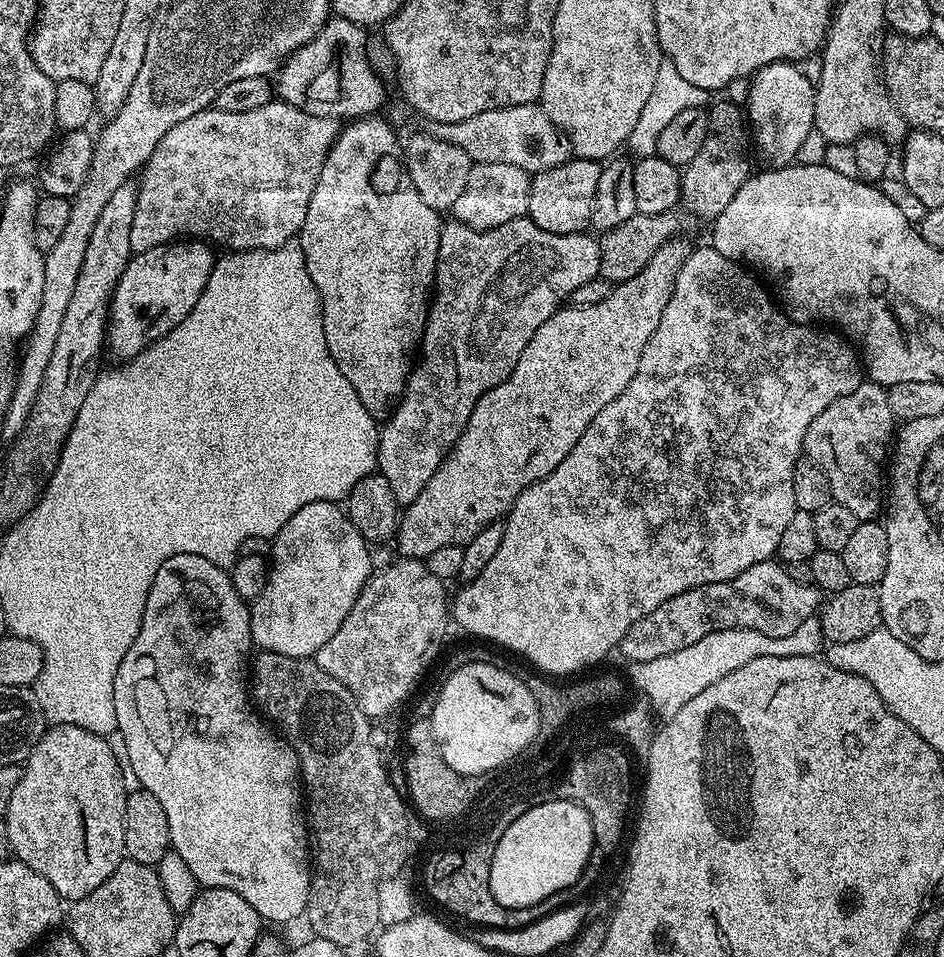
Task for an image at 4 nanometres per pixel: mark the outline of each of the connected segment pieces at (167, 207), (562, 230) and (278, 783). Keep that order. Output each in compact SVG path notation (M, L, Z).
M273 98L266 106L258 106L258 110L246 110L246 114L226 114L226 110L218 110L214 106L198 114L190 114L190 118L178 122L178 126L173 126L166 133L166 138L158 142L154 154L142 169L142 175L138 180L138 206L134 210L134 226L130 226L130 246L133 253L145 252L154 246L171 244L181 238L205 242L217 240L224 250L253 252L259 248L280 248L293 238L299 237L302 222L306 222L306 206L310 206L310 194L314 194L318 174L322 174L322 162L326 162L326 154L336 141L336 135L340 133L341 127L339 120L318 114L306 114L294 106L285 104L279 98Z
M570 158L565 164L535 173L530 186L527 219L550 234L583 233L592 223L594 190L598 190L601 167L598 160Z
M198 554L171 556L156 572L154 582L150 586L150 594L146 598L146 610L142 614L138 638L134 638L134 646L126 650L126 658L122 658L122 666L118 666L118 674L114 678L114 714L116 732L124 739L123 755L126 757L127 767L129 764L136 775L135 783L154 794L162 810L166 810L166 822L170 822L172 839L170 848L174 856L176 852L177 858L188 867L189 874L200 886L234 890L242 898L246 898L250 906L254 906L261 921L273 920L276 924L284 924L287 920L298 919L299 916L301 919L308 907L308 891L312 885L313 873L310 867L310 829L306 823L300 760L296 757L296 751L257 715L250 703L250 653L254 648L250 634L251 617L249 605L238 594L238 590L234 590L232 577L225 569L214 566L214 562Z

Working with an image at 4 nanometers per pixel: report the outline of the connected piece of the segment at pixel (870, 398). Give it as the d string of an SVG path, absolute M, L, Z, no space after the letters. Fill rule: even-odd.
M871 382L857 383L856 387L850 388L844 396L825 404L824 409L817 412L813 420L808 421L808 429L802 438L803 455L814 461L822 470L822 474L826 474L833 501L846 506L846 510L850 510L850 514L854 514L857 521L875 521L885 507L886 464L884 468L884 459L887 456L889 459L890 445L893 443L894 429L897 424L898 421L890 410L888 388L883 384Z

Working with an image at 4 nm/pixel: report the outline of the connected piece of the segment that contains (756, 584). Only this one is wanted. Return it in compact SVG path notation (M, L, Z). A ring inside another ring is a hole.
M769 558L752 564L750 570L737 572L734 578L709 580L702 586L683 589L678 594L666 598L666 602L656 604L654 610L632 621L630 630L622 634L618 652L619 655L622 654L628 659L629 665L634 665L638 662L650 662L653 658L662 658L665 654L675 654L676 651L686 646L694 646L694 642L706 638L706 634L714 634L718 630L745 628L746 630L758 630L758 634L770 634L770 638L786 638L787 635L797 630L802 622L811 616L816 616L821 607L822 592L814 583L793 580L783 563Z

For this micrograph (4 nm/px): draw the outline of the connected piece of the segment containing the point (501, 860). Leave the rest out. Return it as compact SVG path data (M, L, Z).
M552 800L530 808L502 834L489 866L489 890L504 907L534 906L578 882L593 846L590 814L574 801Z

